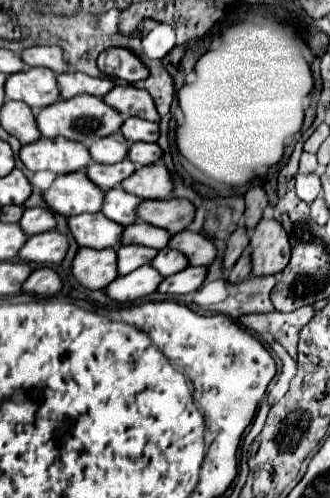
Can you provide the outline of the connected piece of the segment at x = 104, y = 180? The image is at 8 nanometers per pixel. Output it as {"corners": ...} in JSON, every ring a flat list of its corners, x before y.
{"corners":[[123,159,121,163,113,163,113,165,99,165,99,163,89,163,85,167,85,175,97,183,97,187,101,191,109,191,113,187,117,187,123,179,127,179,131,173,135,171,135,165,129,159]]}

